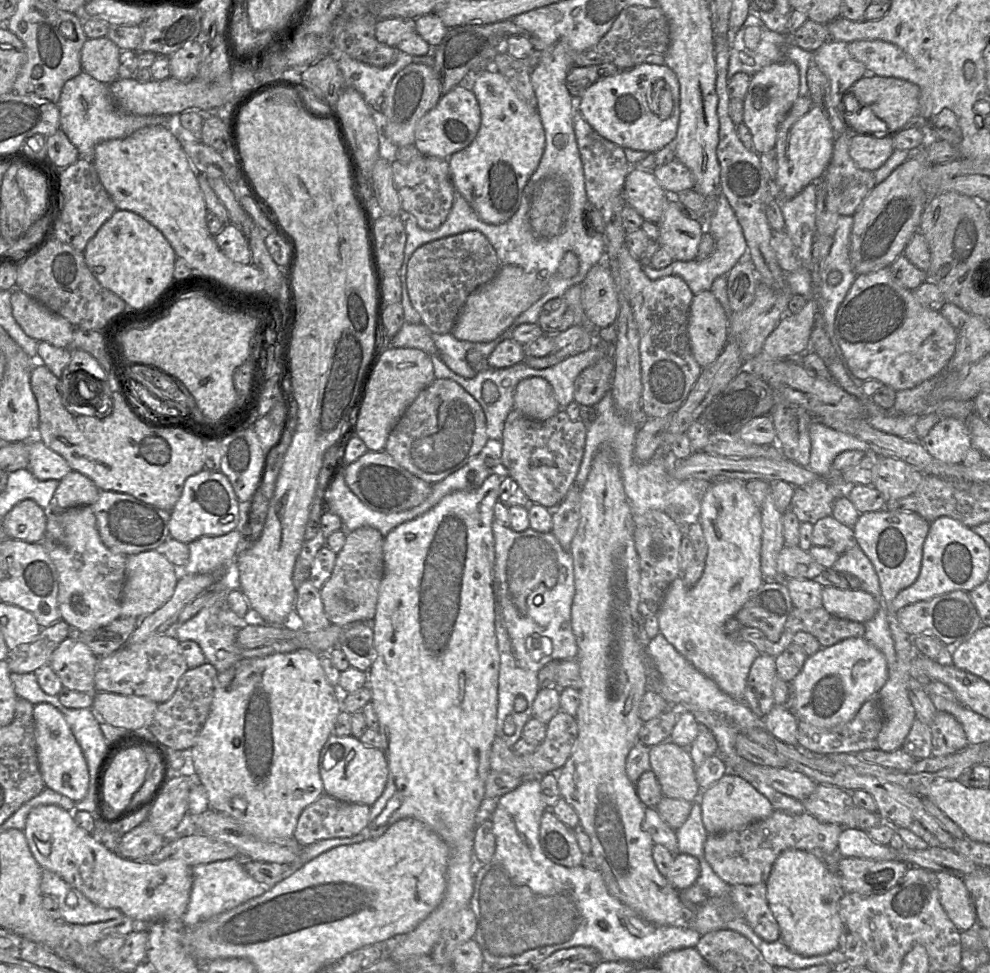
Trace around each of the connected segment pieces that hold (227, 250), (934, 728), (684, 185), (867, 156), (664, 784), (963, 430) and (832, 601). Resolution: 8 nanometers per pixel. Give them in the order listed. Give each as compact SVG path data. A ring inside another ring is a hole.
M233 223L225 224L214 238L221 251L229 259L243 265L252 263L248 239Z
M937 711L930 729L932 756L940 757L953 754L969 745L962 725L950 713Z
M676 158L652 171L662 188L671 196L694 189L695 180L691 171Z
M851 135L849 155L861 170L874 172L887 161L893 151L892 137L889 135Z
M670 739L649 748L650 768L664 796L693 803L698 800L699 784L688 749Z
M954 417L941 418L921 441L929 454L948 464L962 463L972 447L965 422Z
M835 587L823 589L822 605L831 615L858 623L871 620L879 609L879 602L867 592Z

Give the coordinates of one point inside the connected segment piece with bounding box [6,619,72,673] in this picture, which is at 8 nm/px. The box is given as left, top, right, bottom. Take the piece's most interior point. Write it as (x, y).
(37, 654)

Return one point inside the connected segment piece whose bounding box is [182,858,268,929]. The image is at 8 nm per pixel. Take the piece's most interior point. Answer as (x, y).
(218, 886)

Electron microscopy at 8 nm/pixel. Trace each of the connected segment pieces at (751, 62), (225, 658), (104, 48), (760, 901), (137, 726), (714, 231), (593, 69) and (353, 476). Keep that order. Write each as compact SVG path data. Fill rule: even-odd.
M749 13L745 22L735 34L735 37L731 44L727 69L728 80L738 72L744 72L747 73L749 76L752 76L763 67L770 64L792 62L797 66L799 70L799 96L809 96L806 74L812 61L813 53L800 48L796 44L787 43L790 38L791 35L788 33L780 34L768 29L764 22L758 16ZM751 26L756 26L760 29L760 41L758 43L758 46L753 50L747 48L744 43L745 30L747 27Z
M226 593L225 599L223 599L221 602L204 607L188 621L175 625L171 631L179 642L187 640L196 642L202 649L206 662L213 665L218 673L226 671L236 662L242 659L266 657L275 653L292 652L298 650L296 645L286 642L276 642L270 646L263 646L255 649L244 649L237 643L237 633L239 629L233 626L225 626L221 629L210 630L207 626L208 620L223 607L226 607Z
M108 37L87 39L81 50L81 68L94 79L111 84L118 77L120 48Z
M766 883L756 885L730 886L729 893L722 897L712 898L696 907L688 926L701 936L708 933L726 930L727 924L735 919L744 919L753 931L767 942L776 942L780 938L779 925L767 901Z
M110 692L93 694L92 709L101 722L129 730L147 730L158 704L146 697Z
M721 193L717 199L717 205L711 217L702 221L704 227L715 240L713 253L703 260L673 261L662 269L654 269L651 266L643 266L643 271L651 280L657 280L666 276L679 276L689 286L695 295L710 290L713 281L720 276L725 276L740 260L747 257L748 247L741 225L730 206L727 198Z
M611 63L592 66L573 66L567 74L566 86L573 97L580 98L592 84L618 72L619 69Z
M368 450L358 460L346 465L344 476L350 490L364 505L385 514L412 509L420 505L432 491L432 484L407 471L384 450Z

